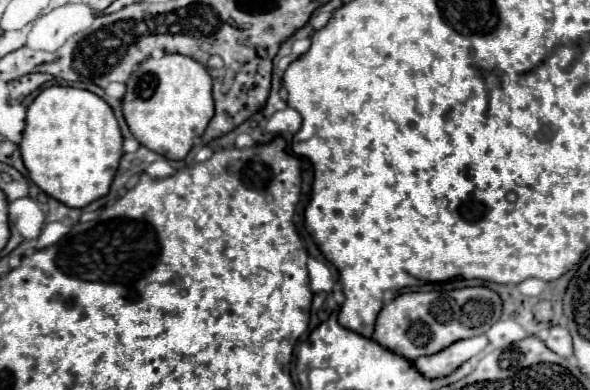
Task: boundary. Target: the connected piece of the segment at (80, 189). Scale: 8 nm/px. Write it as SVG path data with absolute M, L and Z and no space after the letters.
M62 85L42 89L30 103L18 147L30 179L68 207L86 207L104 197L124 153L122 133L110 105L86 89Z

